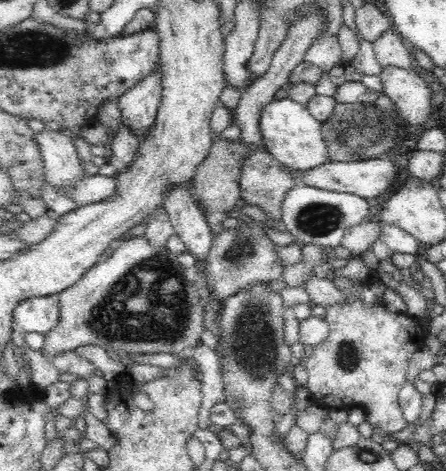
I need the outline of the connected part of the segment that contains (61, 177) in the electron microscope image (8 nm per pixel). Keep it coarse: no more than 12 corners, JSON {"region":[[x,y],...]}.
{"region":[[42,129],[45,180],[67,189],[85,174],[73,140]]}

